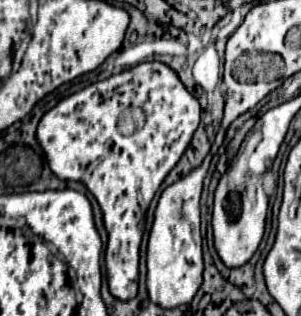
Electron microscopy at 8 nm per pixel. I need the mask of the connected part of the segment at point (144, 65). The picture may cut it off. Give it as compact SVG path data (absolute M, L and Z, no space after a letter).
M153 60L141 62L103 82L75 92L73 96L61 100L55 108L51 108L37 126L37 140L47 154L53 174L61 180L81 180L101 206L103 224L109 236L105 250L107 280L111 294L119 300L131 300L137 296L139 244L143 236L145 212L169 170L187 150L193 132L199 126L199 120L201 106L197 98L189 94L173 68Z

